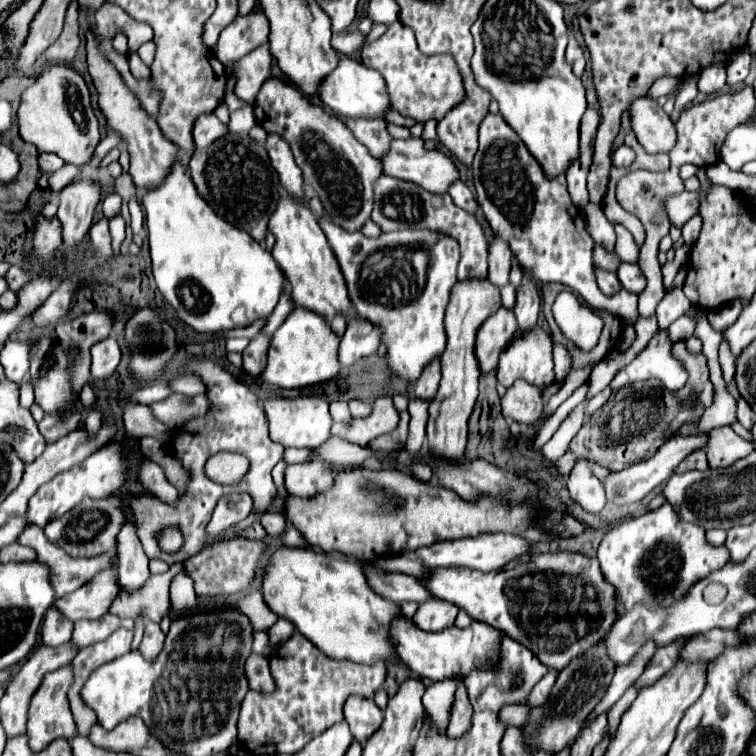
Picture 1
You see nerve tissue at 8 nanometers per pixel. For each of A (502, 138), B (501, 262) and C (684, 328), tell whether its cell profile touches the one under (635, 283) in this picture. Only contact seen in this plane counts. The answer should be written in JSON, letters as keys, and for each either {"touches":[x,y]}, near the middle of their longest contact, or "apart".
{"A":{"touches":[629,291]},"B":"apart","C":"apart"}

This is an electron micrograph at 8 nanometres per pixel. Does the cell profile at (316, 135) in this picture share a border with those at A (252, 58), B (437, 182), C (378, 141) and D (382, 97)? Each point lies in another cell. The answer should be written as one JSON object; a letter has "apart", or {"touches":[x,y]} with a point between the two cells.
{"A":{"touches":[260,88]},"B":{"touches":[383,166]},"C":{"touches":[361,142]},"D":{"touches":[332,112]}}

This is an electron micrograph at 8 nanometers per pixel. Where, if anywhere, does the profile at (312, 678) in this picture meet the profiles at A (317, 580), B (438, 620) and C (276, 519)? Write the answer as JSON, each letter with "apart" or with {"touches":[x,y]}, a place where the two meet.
{"A":{"touches":[336,658]},"B":"apart","C":"apart"}

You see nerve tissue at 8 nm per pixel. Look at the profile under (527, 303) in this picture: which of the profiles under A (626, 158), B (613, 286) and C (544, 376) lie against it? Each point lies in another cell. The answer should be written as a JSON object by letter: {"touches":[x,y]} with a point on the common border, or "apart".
{"A":"apart","B":"apart","C":{"touches":[527,331]}}

